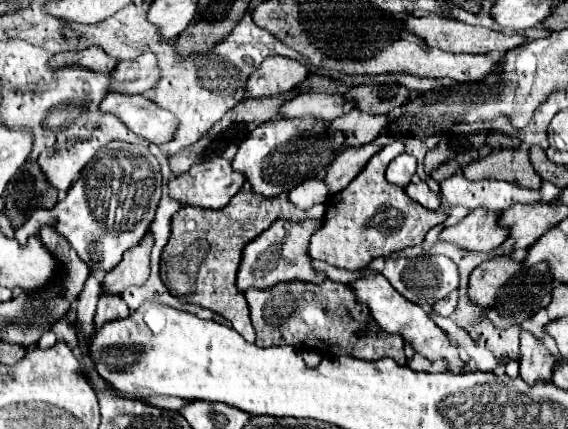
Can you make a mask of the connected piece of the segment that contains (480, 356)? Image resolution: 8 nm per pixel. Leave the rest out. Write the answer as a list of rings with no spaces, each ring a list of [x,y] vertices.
[[[432,312],[428,313],[429,317],[460,347],[465,356],[472,359],[480,371],[490,372],[498,366],[501,366],[499,359],[493,353],[484,347],[479,347],[471,339],[469,334],[459,328],[450,318],[436,315]]]

